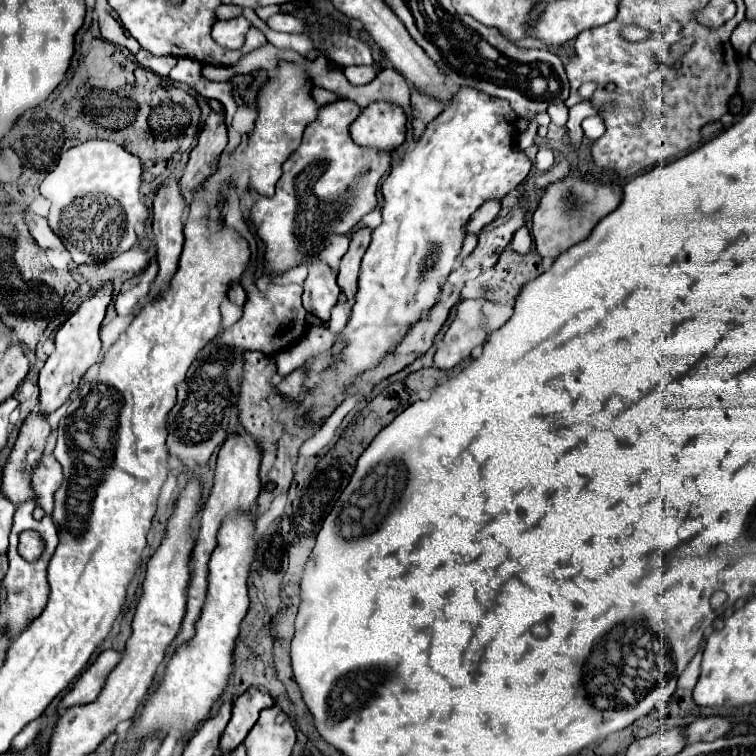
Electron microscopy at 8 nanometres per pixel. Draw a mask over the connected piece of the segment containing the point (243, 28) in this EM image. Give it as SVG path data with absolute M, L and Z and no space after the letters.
M236 17L230 21L216 21L212 27L212 39L222 49L240 49L244 45L244 35L250 29L250 21Z

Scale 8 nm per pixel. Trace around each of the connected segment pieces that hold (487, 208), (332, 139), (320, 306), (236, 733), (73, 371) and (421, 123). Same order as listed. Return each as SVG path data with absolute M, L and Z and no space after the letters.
M490 201L490 203L484 203L484 207L480 207L472 219L466 223L466 233L472 233L472 235L478 235L482 227L486 227L488 223L492 223L496 219L500 211L500 203L498 201Z
M350 99L334 101L320 107L316 121L306 127L300 147L282 165L282 177L278 179L274 197L264 197L254 189L250 191L254 201L250 209L250 219L256 227L258 237L264 243L264 267L270 275L282 275L288 269L300 265L302 259L318 255L328 235L346 235L366 213L376 209L376 189L380 179L390 171L392 153L374 147L362 147L352 141L348 127L360 113L362 107L358 107Z
M314 261L310 265L310 275L304 281L304 309L316 315L320 321L330 321L330 309L336 305L340 295L340 287L336 285L336 271L332 271L326 263Z
M248 689L242 693L234 705L232 705L232 717L220 735L220 755L228 755L232 749L236 749L248 735L248 731L258 721L258 715L262 709L272 707L272 697L268 693L260 693L258 689Z
M106 283L102 287L102 291L98 291L94 297L86 299L78 311L58 329L56 333L56 349L54 353L48 357L48 361L44 363L44 367L40 369L40 415L48 417L50 413L54 413L60 405L64 405L70 395L78 389L80 379L84 377L84 373L98 363L100 357L100 323L104 319L106 307L112 299L112 283Z
M412 89L412 129L414 129L414 139L416 141L424 133L426 125L444 111L442 107L444 107L444 103L440 103L432 97L426 97L420 91Z

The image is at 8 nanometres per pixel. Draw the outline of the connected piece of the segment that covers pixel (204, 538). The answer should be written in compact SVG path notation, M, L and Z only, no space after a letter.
M232 433L224 445L220 447L218 451L218 465L216 465L216 471L214 471L214 487L210 489L210 495L204 503L204 509L202 509L202 515L200 515L200 533L198 533L198 541L196 541L196 547L194 547L194 553L192 553L192 561L190 561L190 567L192 567L192 579L190 579L190 587L188 587L188 603L186 603L186 615L184 615L184 621L182 621L182 631L180 635L174 639L174 643L170 645L168 649L168 655L172 655L176 651L176 647L180 647L178 643L186 643L192 635L194 635L194 623L198 619L198 611L206 599L206 579L208 579L208 561L210 561L210 555L216 547L216 535L218 535L218 529L222 525L222 519L236 511L236 509L246 509L250 511L250 507L254 505L258 493L260 493L260 475L258 475L258 469L260 469L260 459L262 459L262 453L260 453L260 447L254 445L250 447L246 443L246 439L242 435L236 435Z

